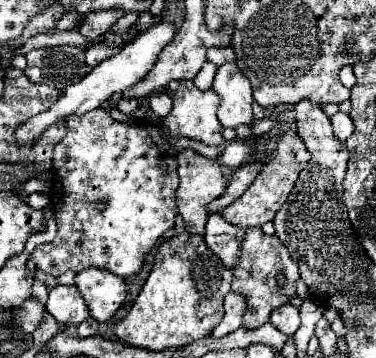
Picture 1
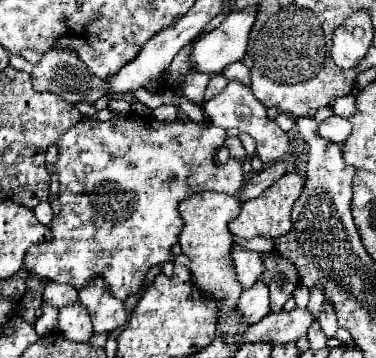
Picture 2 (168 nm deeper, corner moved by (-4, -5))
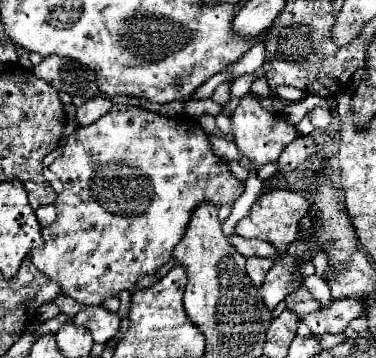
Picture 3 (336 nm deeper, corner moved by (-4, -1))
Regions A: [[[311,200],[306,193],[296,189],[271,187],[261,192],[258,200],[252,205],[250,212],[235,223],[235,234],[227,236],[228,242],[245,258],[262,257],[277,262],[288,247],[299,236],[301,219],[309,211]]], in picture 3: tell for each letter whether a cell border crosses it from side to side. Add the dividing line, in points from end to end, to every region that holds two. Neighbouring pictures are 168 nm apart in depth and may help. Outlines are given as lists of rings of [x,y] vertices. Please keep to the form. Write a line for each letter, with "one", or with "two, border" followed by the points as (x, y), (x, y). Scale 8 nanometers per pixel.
A: two, border (235, 234), (267, 241), (282, 254)

